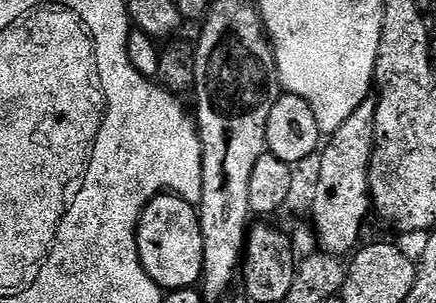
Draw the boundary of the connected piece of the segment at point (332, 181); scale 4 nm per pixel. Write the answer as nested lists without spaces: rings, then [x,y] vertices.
[[[375,98],[361,102],[361,106],[350,114],[336,132],[326,137],[319,152],[321,178],[318,179],[317,194],[314,195],[309,220],[315,223],[315,232],[319,235],[318,247],[340,258],[350,257],[360,247],[367,215],[372,215],[373,212],[371,159],[375,149],[378,105],[379,101]]]

